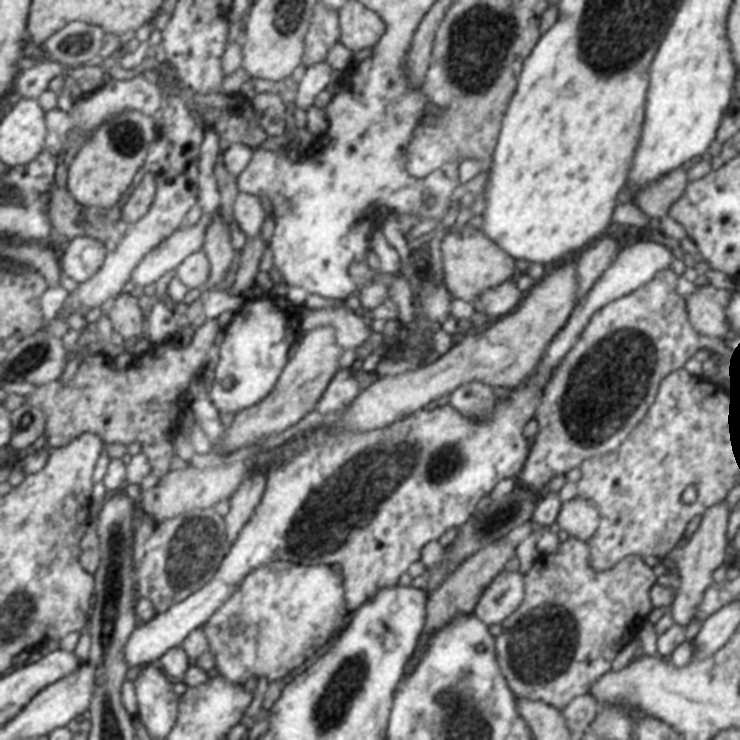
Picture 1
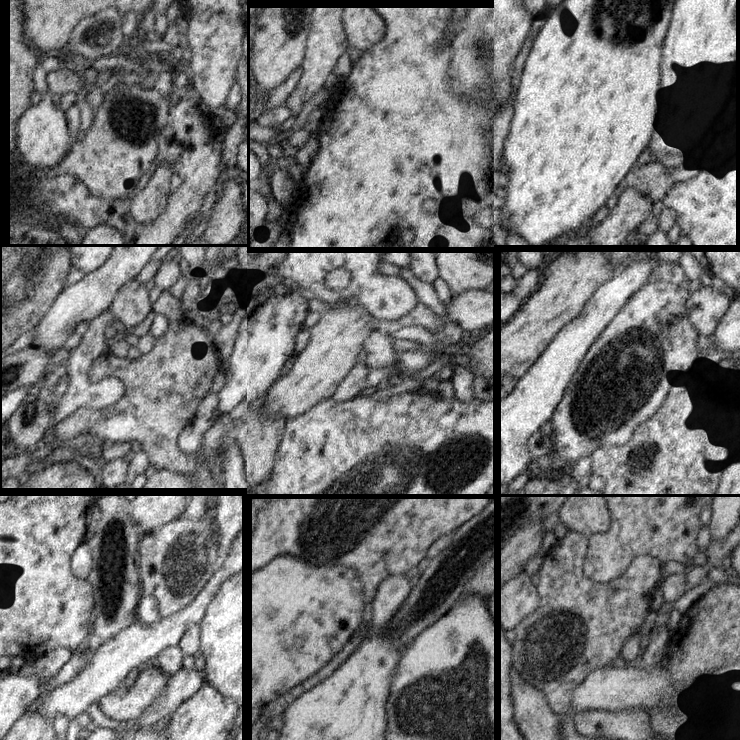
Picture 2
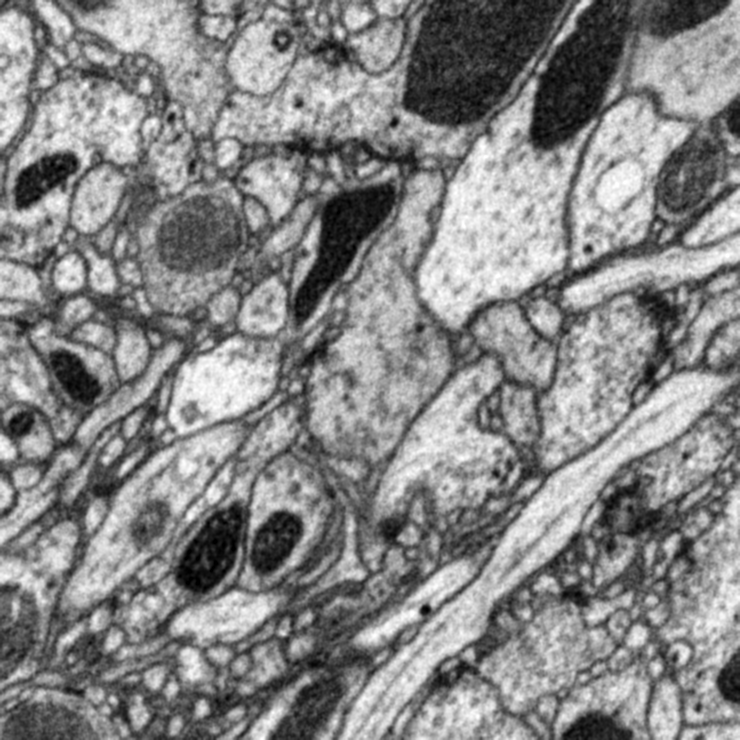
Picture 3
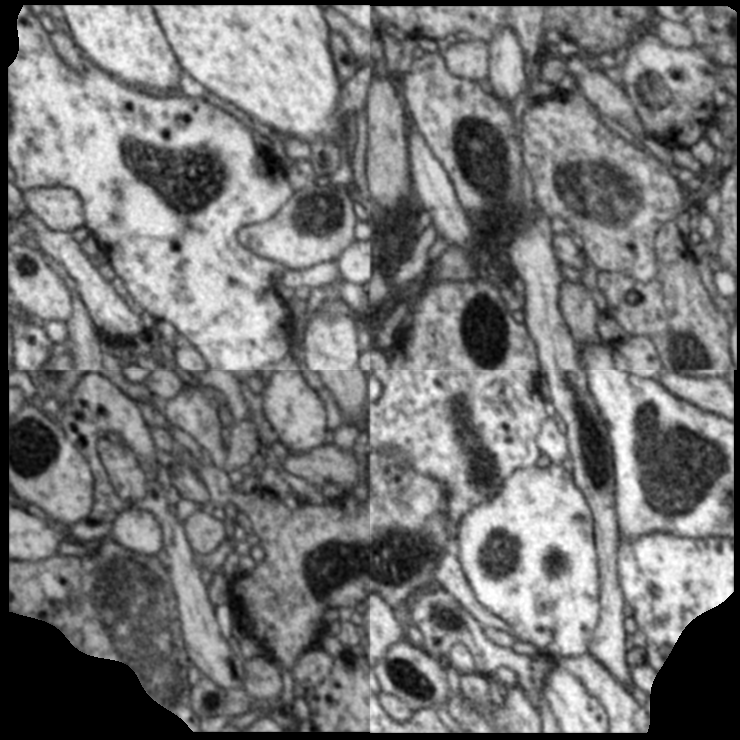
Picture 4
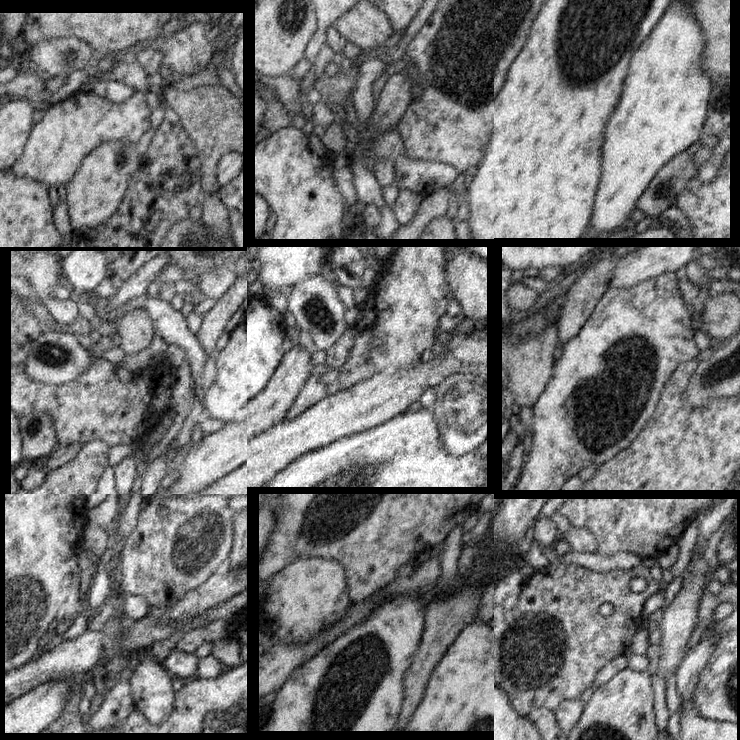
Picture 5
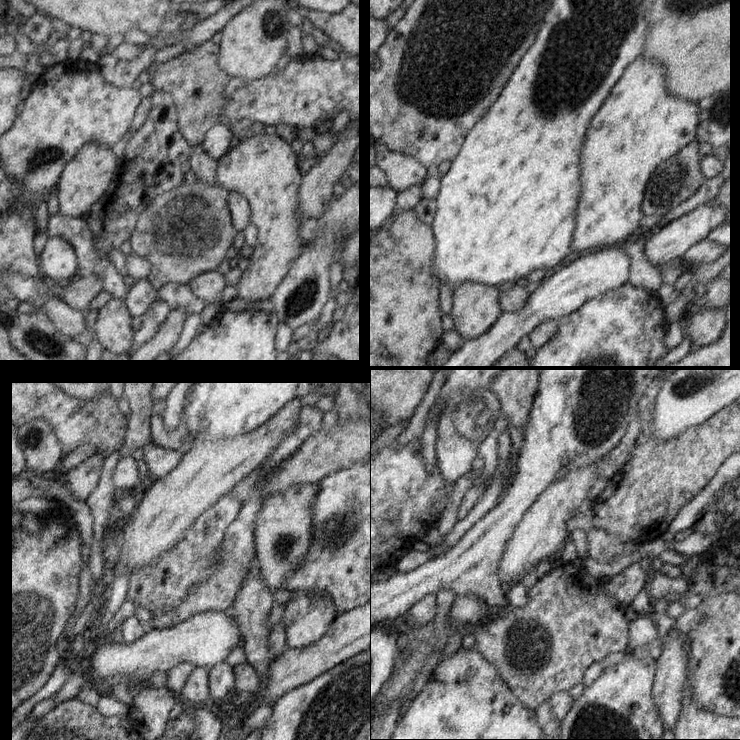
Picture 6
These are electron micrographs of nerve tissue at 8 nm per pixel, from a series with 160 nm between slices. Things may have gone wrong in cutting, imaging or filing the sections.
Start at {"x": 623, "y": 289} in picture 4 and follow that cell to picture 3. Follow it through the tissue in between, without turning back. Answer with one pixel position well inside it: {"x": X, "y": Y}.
{"x": 552, "y": 649}

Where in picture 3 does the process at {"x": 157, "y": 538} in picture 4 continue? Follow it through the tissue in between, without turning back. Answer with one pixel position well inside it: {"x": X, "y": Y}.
{"x": 69, "y": 276}

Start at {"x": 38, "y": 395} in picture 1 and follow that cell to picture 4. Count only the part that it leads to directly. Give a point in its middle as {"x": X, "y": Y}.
{"x": 388, "y": 539}

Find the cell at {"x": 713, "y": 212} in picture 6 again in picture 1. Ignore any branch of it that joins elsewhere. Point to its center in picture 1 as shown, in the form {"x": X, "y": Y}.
{"x": 367, "y": 502}

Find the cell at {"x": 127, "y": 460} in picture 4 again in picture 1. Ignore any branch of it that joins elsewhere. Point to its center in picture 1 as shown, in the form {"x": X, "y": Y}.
{"x": 135, "y": 209}

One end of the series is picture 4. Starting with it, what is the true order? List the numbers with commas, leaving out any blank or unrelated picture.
4, 2, 1, 5, 6, 3

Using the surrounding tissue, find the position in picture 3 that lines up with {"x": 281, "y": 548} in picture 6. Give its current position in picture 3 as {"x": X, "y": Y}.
{"x": 269, "y": 536}

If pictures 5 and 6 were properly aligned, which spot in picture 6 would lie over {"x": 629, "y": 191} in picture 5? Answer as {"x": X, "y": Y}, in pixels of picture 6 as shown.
{"x": 628, "y": 195}

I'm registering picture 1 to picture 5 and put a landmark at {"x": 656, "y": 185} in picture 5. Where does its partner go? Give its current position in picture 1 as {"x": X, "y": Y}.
{"x": 666, "y": 194}

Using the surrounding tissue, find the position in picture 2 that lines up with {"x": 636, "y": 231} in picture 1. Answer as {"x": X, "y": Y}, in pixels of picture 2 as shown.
{"x": 632, "y": 229}

